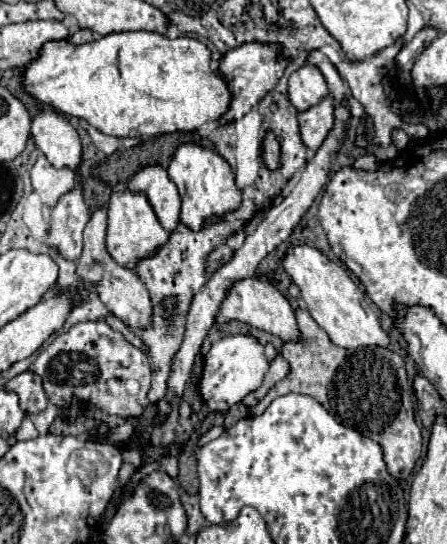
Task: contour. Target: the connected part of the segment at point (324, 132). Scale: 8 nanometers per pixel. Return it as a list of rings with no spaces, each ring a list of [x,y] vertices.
[[[327,96],[317,106],[299,114],[301,140],[307,148],[317,150],[321,146],[321,142],[325,142],[325,138],[329,136],[329,130],[333,130],[333,126],[335,126],[333,110],[335,110],[333,98]]]

